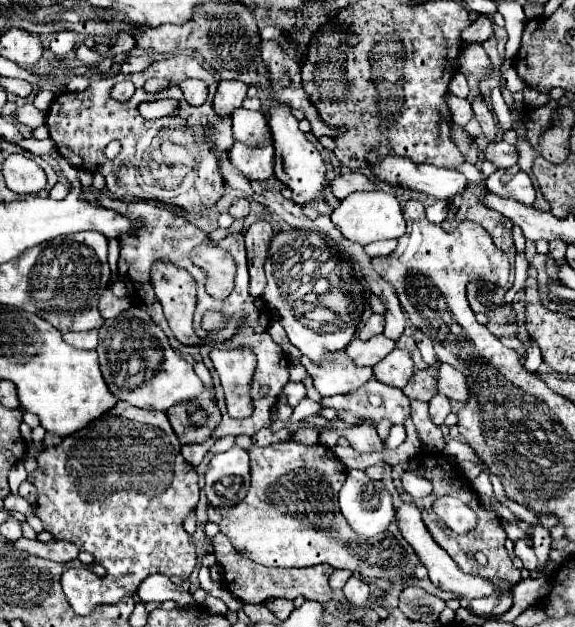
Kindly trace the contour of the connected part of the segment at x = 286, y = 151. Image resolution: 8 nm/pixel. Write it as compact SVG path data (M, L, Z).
M278 102L278 106L274 110L270 110L268 116L268 126L272 130L272 138L274 138L274 150L276 150L276 164L274 164L274 174L276 178L288 186L292 190L292 200L300 206L312 202L318 194L322 194L326 198L326 204L330 204L332 208L336 208L340 204L340 200L336 200L324 180L326 176L326 164L320 156L320 152L316 150L316 146L306 138L304 132L300 132L298 128L298 120L292 116L292 108L286 102Z

